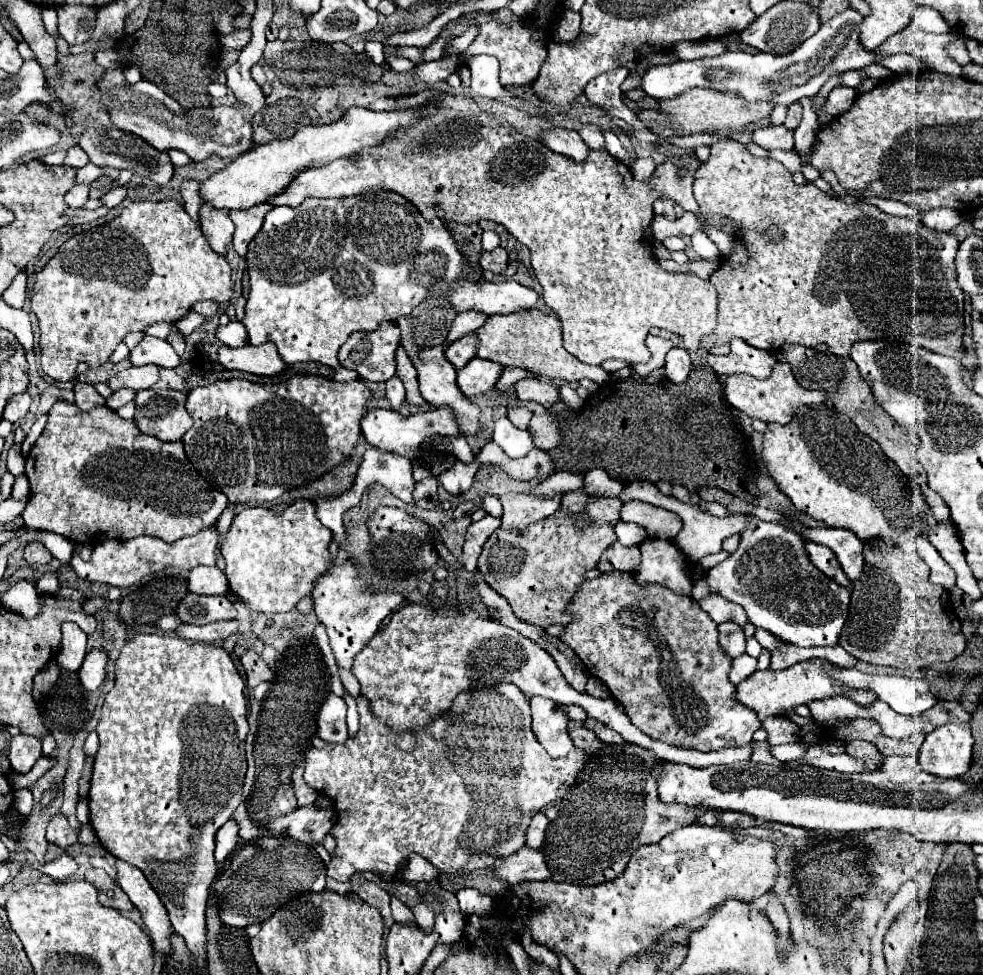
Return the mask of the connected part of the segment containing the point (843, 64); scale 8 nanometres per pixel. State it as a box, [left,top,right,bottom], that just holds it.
[644,7,876,105]

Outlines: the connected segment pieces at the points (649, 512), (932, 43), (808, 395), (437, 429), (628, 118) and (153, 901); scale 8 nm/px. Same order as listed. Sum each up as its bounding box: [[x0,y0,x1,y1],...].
[[620,501,682,539],[876,24,962,75],[723,361,824,425],[362,407,459,457],[584,67,646,129],[116,859,174,957]]

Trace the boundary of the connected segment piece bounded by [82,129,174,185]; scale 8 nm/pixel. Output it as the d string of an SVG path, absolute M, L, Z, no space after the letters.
M86 129L84 137L82 137L82 149L88 153L90 161L96 163L96 165L110 165L110 167L116 167L116 169L130 169L138 177L146 177L146 179L150 179L154 183L160 183L160 185L168 183L172 173L174 173L174 167L172 167L172 161L168 157L168 153L156 151L154 147L148 147L144 143L144 139L140 139L132 133L118 131L118 129L110 129L108 133L102 131L102 129Z

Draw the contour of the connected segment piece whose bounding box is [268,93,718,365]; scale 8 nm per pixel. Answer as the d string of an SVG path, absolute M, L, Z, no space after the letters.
M442 93L442 95L434 95L430 97L426 103L424 103L426 109L422 109L422 119L418 123L414 123L412 127L404 127L404 129L396 129L380 147L370 147L370 149L364 149L360 155L352 157L352 159L336 159L332 161L330 165L326 167L316 167L316 169L310 169L310 171L302 171L300 175L296 175L292 179L292 183L278 195L270 197L268 203L278 207L278 205L288 205L288 207L298 207L306 197L352 197L352 195L364 195L368 191L394 191L402 197L406 197L418 211L420 215L426 219L426 221L432 221L434 217L442 219L442 221L456 221L456 223L478 223L480 219L490 219L490 221L496 221L496 223L502 223L522 245L526 245L530 249L530 259L532 259L532 269L534 269L534 275L536 279L540 281L544 293L542 293L542 299L544 303L556 313L556 317L560 319L562 323L562 337L564 337L564 347L574 355L578 357L580 361L588 363L588 365L602 365L602 361L606 359L624 359L628 365L634 365L634 363L644 363L650 359L650 353L644 345L644 339L648 335L648 331L652 327L662 327L662 329L668 329L676 335L682 337L684 341L684 347L688 351L698 351L700 349L700 341L702 337L710 335L714 329L716 329L716 303L718 303L718 297L716 297L716 289L712 283L696 277L691 272L686 273L670 273L670 271L664 271L660 269L660 263L656 257L652 257L652 247L650 247L650 221L654 217L654 211L652 211L652 203L656 199L660 199L662 195L674 199L678 205L682 205L684 209L692 211L692 213L698 213L698 203L692 195L692 175L696 171L696 167L700 165L698 159L694 159L690 163L690 171L684 179L678 179L676 177L676 159L678 157L668 157L662 165L656 167L654 171L654 177L650 181L636 181L630 173L630 169L624 165L624 163L616 163L616 159L608 153L608 151L590 151L588 159L584 163L572 163L572 159L564 157L564 155L556 155L554 151L550 151L546 145L542 145L540 141L532 139L532 137L526 137L526 135L520 135L516 129L512 129L506 121L500 121L496 119L492 113L486 113L472 97L466 97L466 95L452 95L452 93Z

